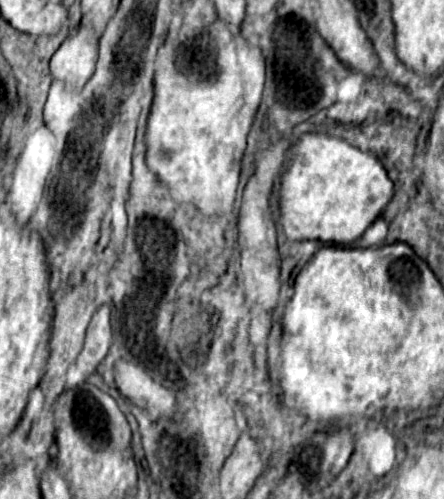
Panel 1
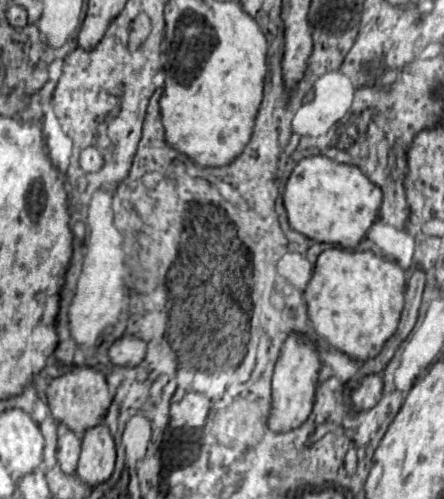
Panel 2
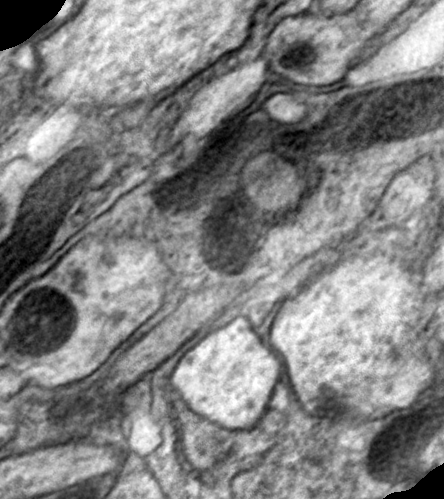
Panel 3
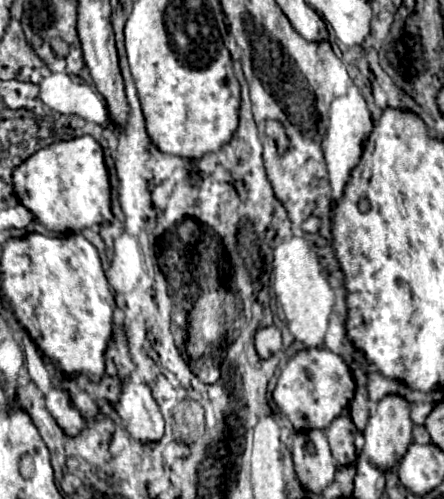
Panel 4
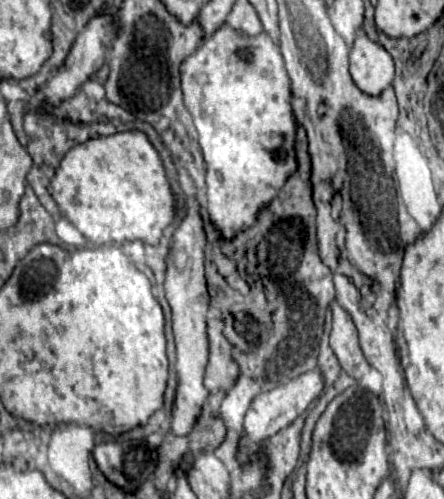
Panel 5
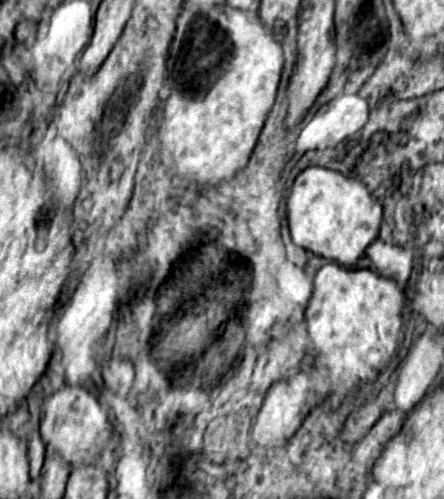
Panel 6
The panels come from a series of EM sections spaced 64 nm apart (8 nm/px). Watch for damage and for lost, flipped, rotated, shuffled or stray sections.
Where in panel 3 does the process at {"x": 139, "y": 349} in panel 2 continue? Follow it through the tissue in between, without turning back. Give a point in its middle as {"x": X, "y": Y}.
{"x": 283, "y": 107}

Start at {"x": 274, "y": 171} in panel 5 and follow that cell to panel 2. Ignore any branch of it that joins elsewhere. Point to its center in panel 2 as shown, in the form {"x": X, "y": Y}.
{"x": 215, "y": 56}

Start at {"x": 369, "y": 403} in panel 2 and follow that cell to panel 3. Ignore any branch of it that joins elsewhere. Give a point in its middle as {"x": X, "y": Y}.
{"x": 441, "y": 264}

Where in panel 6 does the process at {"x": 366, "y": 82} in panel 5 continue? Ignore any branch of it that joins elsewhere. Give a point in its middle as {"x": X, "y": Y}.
{"x": 113, "y": 12}

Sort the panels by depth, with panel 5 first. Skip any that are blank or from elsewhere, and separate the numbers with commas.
5, 1, 3, 4, 6, 2

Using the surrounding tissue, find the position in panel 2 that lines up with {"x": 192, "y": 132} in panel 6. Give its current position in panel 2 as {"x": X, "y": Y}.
{"x": 187, "y": 122}

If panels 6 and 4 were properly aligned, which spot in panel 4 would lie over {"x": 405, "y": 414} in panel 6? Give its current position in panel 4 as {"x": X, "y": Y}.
{"x": 12, "y": 382}

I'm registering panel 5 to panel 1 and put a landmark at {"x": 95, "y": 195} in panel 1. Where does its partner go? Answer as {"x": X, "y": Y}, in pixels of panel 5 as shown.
{"x": 348, "y": 195}

